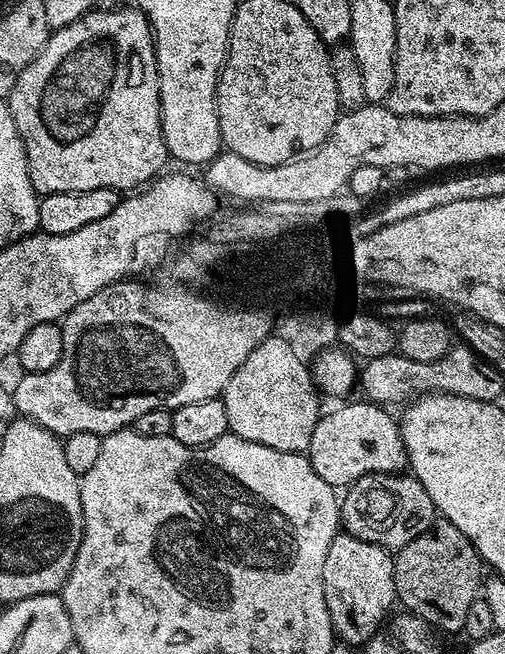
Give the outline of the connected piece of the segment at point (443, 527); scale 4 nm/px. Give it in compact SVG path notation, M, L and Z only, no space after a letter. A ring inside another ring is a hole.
M443 518L437 519L414 542L402 546L394 556L394 586L396 587L397 601L405 604L407 611L414 616L420 616L433 629L441 628L444 632L459 633L466 622L466 614L470 610L470 602L481 599L482 589L486 581L486 565L480 559L478 550L454 526L449 520Z

